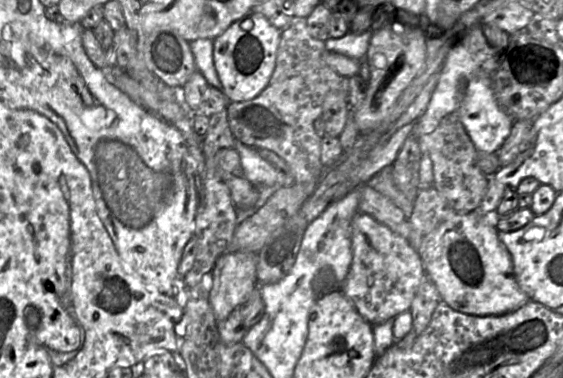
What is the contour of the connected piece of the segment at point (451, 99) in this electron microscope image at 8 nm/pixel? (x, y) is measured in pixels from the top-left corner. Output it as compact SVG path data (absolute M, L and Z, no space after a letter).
M483 23L472 25L458 35L448 48L436 87L411 134L419 138L434 131L444 117L456 116L478 153L496 153L514 124L497 105L491 89L491 73L496 57L497 50L484 37Z

